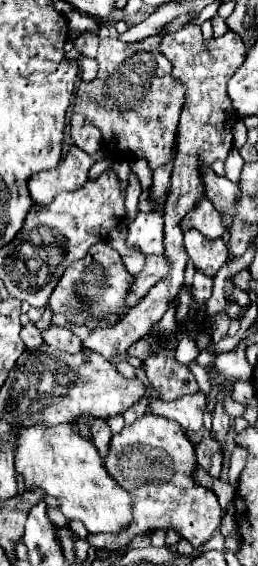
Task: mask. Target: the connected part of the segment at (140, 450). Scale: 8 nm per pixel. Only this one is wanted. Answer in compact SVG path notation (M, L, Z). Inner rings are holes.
M145 414L131 426L125 426L111 438L109 454L105 456L105 470L121 488L129 492L133 502L133 518L119 534L87 534L89 546L95 550L115 550L129 544L137 534L157 528L173 528L183 540L189 540L193 548L199 548L211 540L213 532L221 524L223 512L217 496L195 484L195 464L195 448L177 422Z

